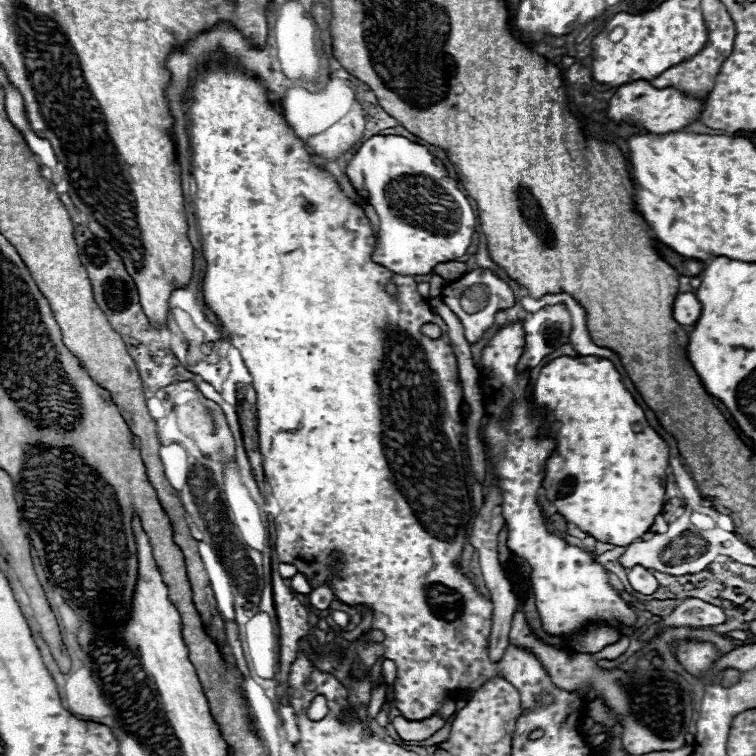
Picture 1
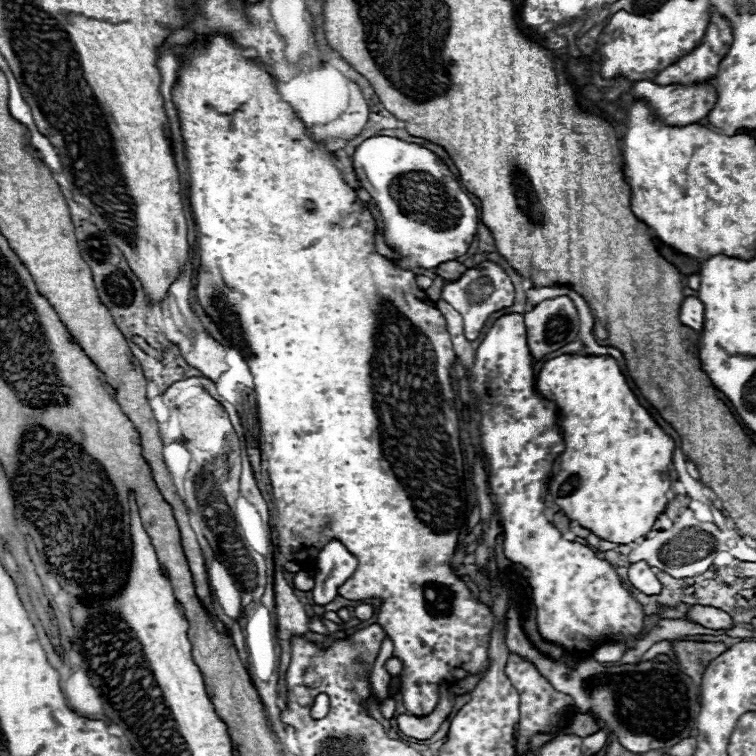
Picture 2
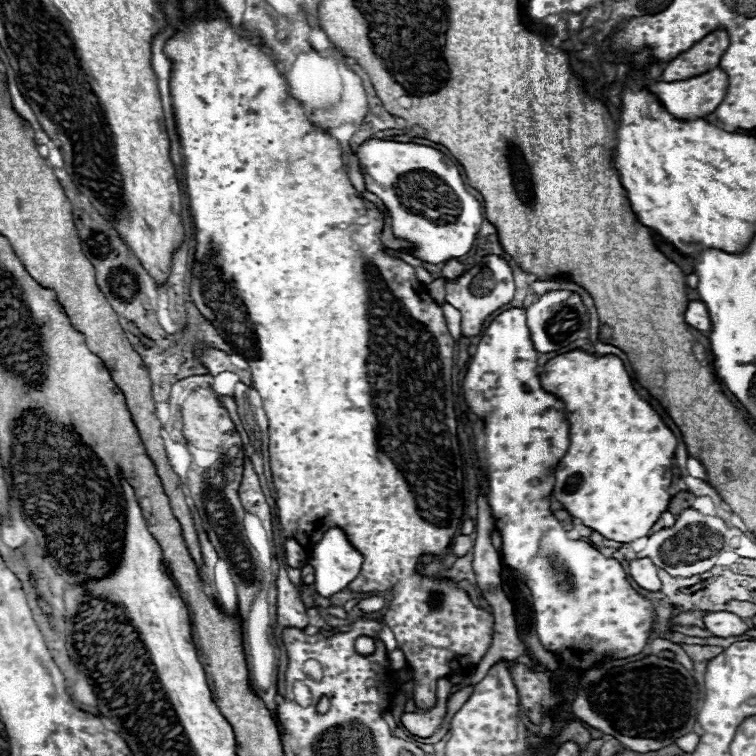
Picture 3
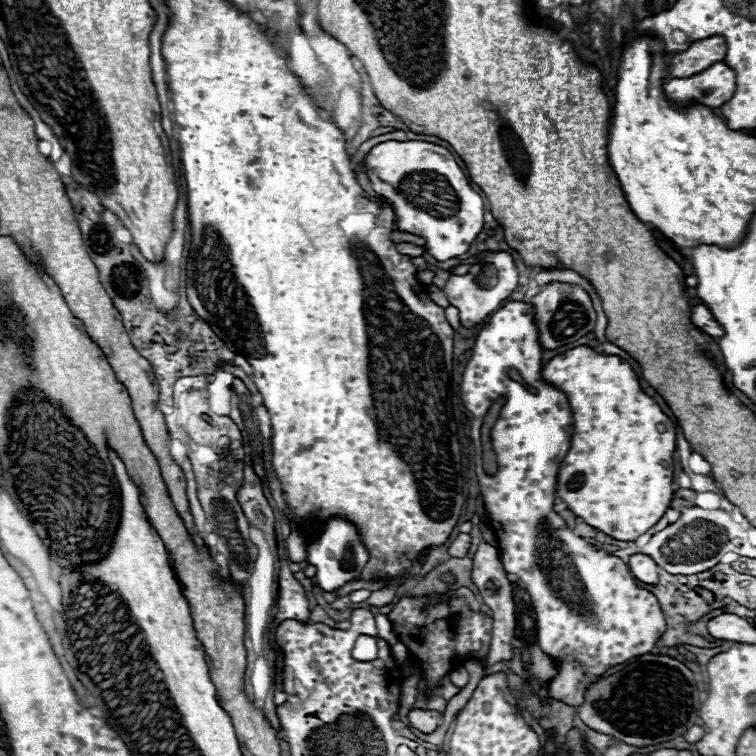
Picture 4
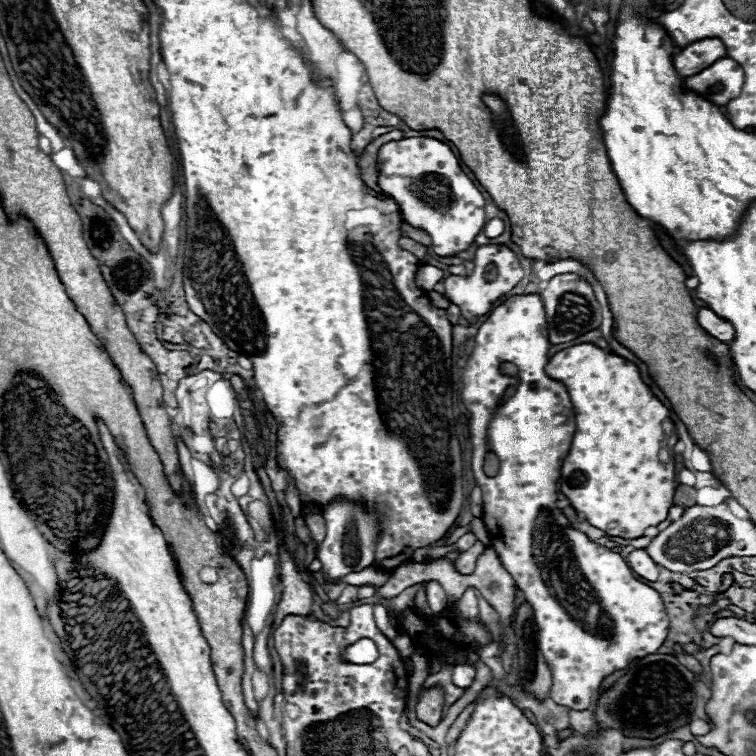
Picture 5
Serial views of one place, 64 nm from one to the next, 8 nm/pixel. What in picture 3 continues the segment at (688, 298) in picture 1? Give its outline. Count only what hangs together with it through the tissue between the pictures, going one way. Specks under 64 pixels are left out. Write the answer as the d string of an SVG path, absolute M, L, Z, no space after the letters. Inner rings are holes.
M690 300L690 302L688 302L688 308L686 308L686 312L684 312L684 320L686 320L692 328L696 328L696 330L700 330L700 332L708 332L708 330L710 330L708 310L706 310L706 306L704 306L702 302L698 302L698 300Z

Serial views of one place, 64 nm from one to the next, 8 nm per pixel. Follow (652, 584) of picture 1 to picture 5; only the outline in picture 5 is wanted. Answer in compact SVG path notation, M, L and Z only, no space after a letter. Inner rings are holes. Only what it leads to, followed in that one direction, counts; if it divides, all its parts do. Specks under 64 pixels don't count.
M634 550L634 552L630 552L626 562L632 568L632 572L636 576L640 576L642 580L648 580L648 582L656 582L658 580L660 566L648 556L646 550Z

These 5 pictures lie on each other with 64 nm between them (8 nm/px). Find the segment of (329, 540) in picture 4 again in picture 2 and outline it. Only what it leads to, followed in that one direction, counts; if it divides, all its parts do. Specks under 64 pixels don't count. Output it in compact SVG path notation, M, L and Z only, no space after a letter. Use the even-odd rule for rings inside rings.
M328 542L318 556L318 566L314 574L316 584L312 590L314 602L320 606L332 602L338 594L338 586L350 578L356 564L356 558L340 542Z

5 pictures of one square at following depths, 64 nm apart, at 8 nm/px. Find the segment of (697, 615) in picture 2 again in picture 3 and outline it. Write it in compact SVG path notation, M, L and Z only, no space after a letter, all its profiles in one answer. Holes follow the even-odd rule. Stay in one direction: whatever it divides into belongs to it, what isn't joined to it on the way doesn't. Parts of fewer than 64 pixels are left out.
M704 612L704 626L714 634L714 636L740 636L748 626L730 612Z

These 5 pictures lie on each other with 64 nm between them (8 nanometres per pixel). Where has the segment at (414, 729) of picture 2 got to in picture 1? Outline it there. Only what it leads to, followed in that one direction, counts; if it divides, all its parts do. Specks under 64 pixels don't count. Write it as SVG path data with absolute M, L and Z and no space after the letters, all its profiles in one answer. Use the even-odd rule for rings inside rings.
M446 700L446 704L434 716L430 716L428 720L412 722L412 720L406 720L402 716L396 716L392 720L392 726L398 732L400 740L404 740L404 742L420 742L420 740L426 740L432 734L436 734L448 722L448 718L454 714L454 710L456 710L454 702Z

